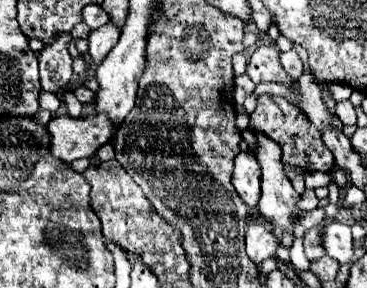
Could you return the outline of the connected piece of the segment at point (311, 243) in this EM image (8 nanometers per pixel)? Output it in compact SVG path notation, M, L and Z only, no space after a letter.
M324 223L306 231L306 235L304 235L304 251L310 261L324 257L324 247L320 245L320 233L324 233Z

